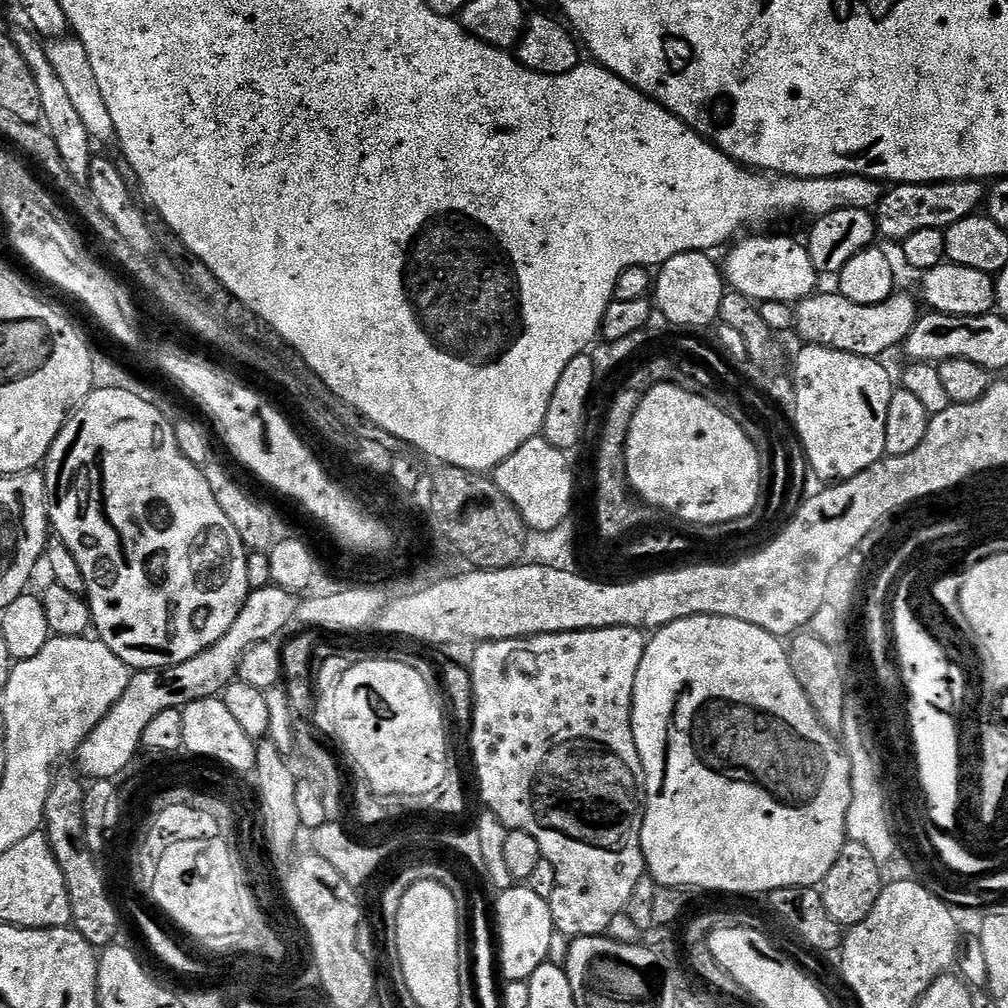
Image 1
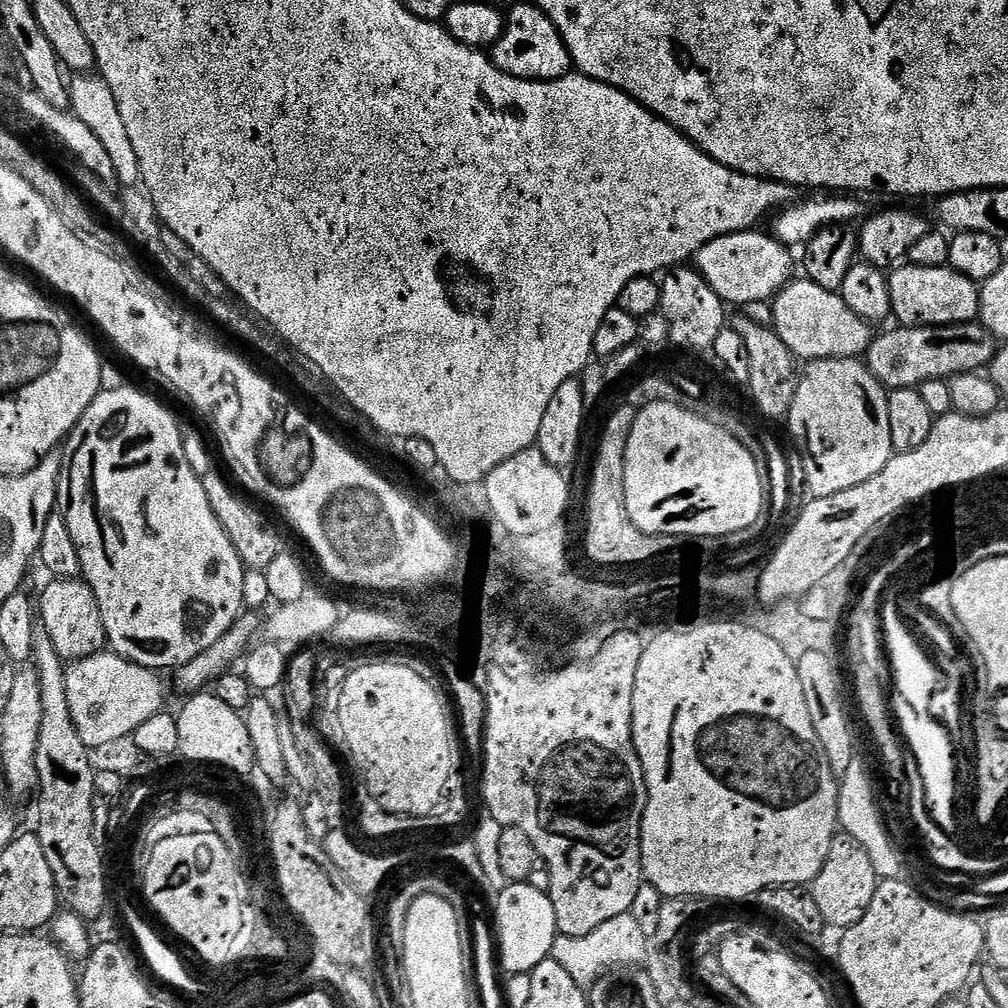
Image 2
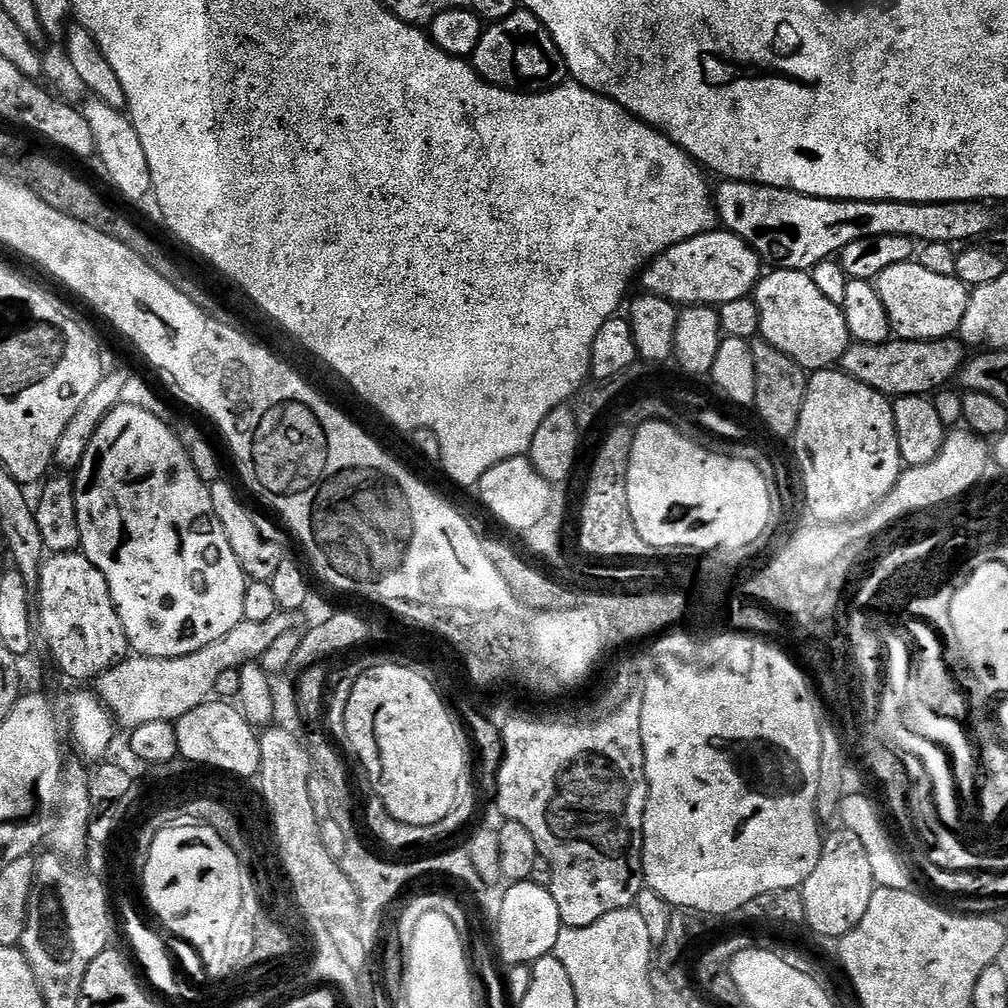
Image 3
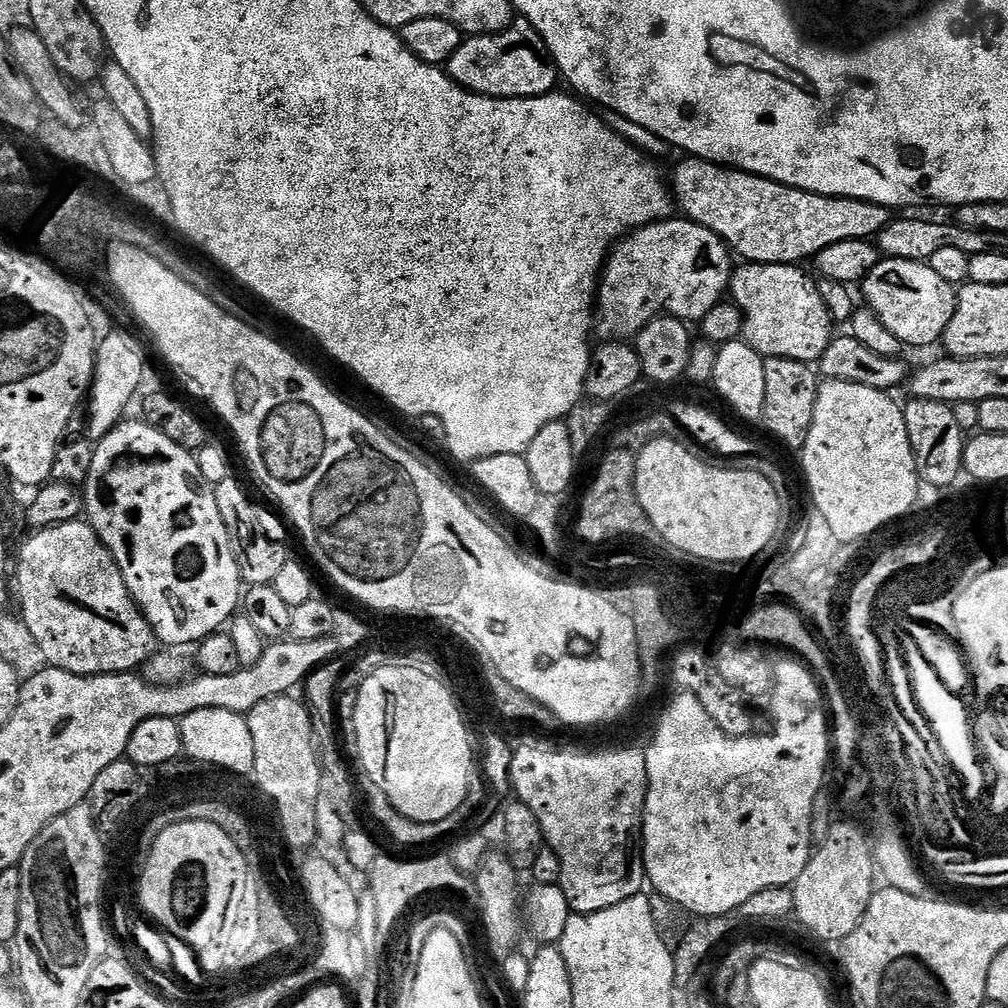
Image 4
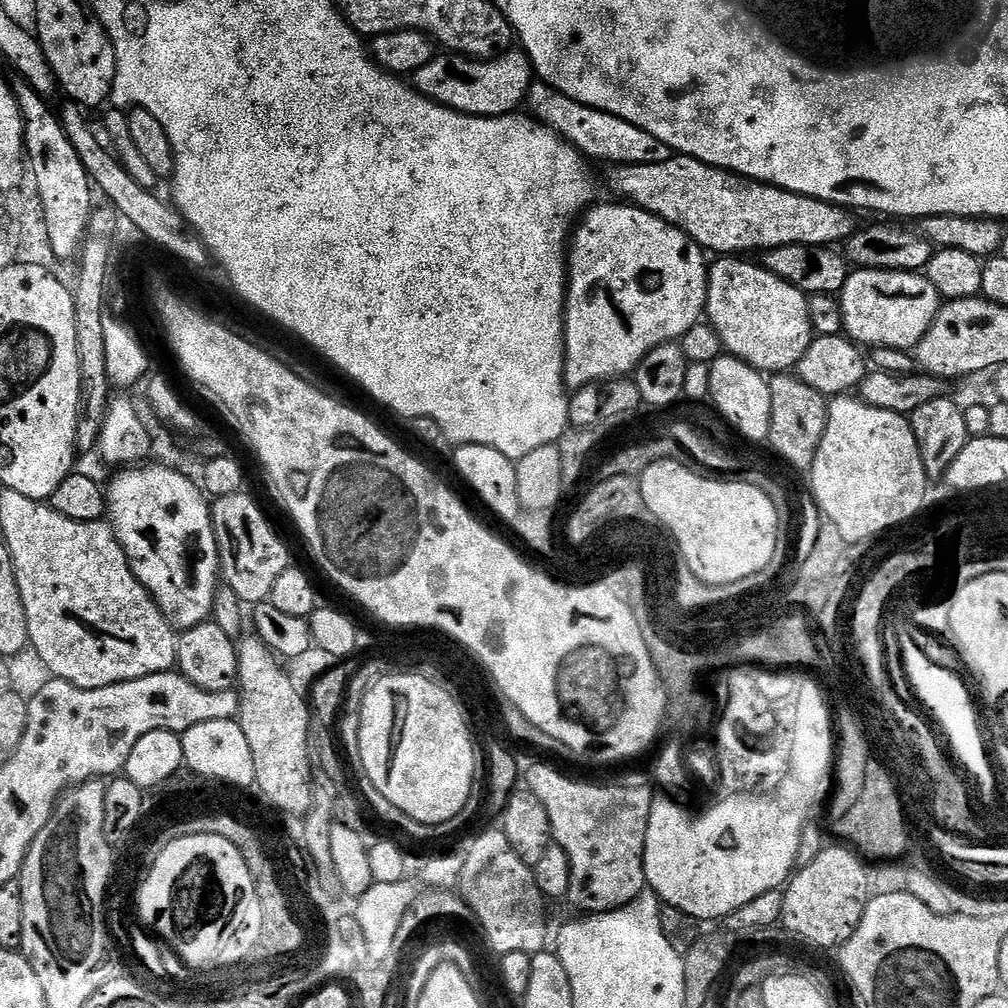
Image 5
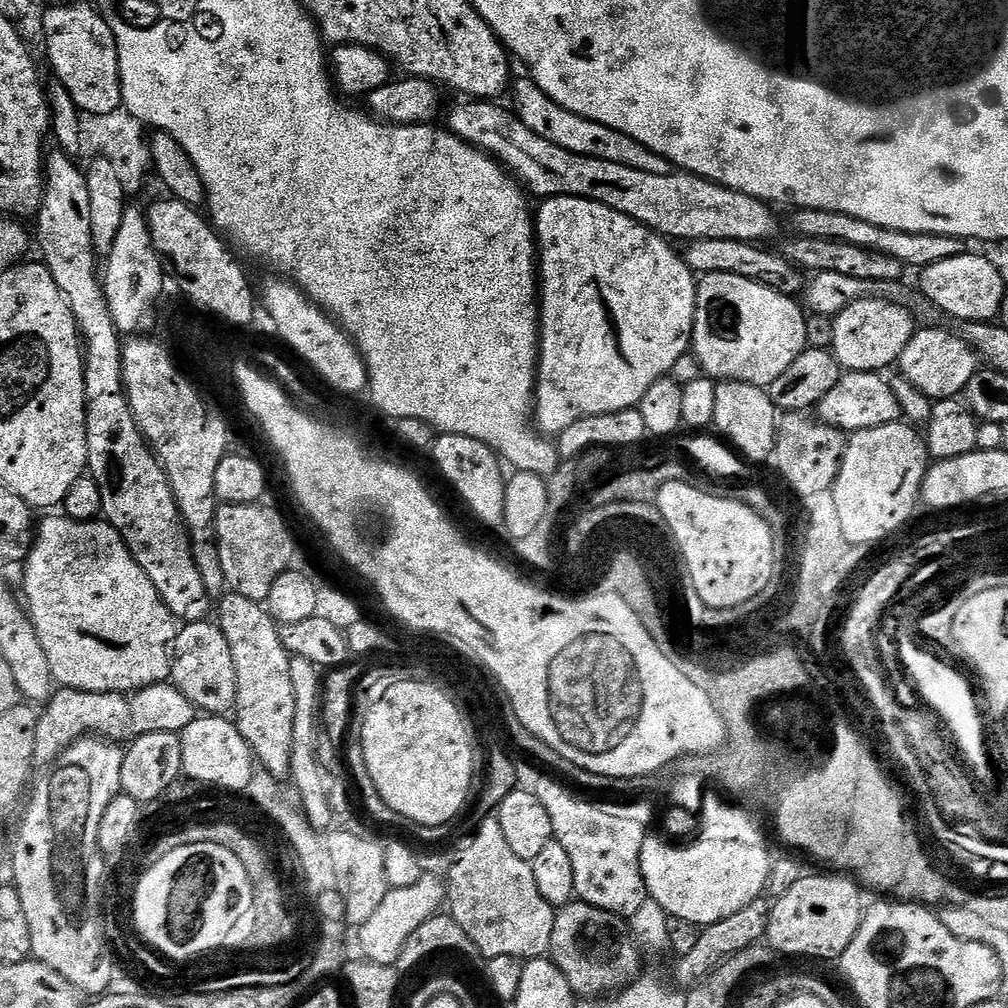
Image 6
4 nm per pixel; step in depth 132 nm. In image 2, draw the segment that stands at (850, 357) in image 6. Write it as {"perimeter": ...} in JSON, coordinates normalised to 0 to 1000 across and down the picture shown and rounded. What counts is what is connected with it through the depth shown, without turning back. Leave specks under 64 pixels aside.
{"perimeter":[[[893,264],[881,274],[881,283],[885,297],[885,313],[893,316],[890,318],[899,325],[938,325],[943,321],[963,321],[972,313],[973,283],[939,264]]]}

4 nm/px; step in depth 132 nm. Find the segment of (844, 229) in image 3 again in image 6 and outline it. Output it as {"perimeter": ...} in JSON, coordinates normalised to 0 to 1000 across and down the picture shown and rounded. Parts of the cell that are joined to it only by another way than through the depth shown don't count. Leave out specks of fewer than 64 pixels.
{"perimeter":[[[471,97],[456,102],[460,103],[444,111],[443,130],[449,131],[463,143],[470,144],[477,151],[484,152],[489,159],[500,164],[529,195],[530,193],[536,194],[535,196],[572,194],[597,200],[597,204],[605,204],[629,216],[633,221],[640,222],[647,229],[654,230],[656,234],[666,236],[668,239],[675,238],[674,240],[696,236],[762,240],[758,238],[775,233],[773,232],[774,218],[766,211],[769,210],[767,203],[757,198],[729,190],[727,187],[709,183],[706,179],[697,179],[695,175],[688,175],[686,171],[678,169],[668,170],[667,173],[640,173],[638,169],[625,169],[625,165],[613,165],[613,161],[601,161],[597,157],[581,157],[573,153],[565,153],[565,149],[558,149],[558,145],[550,145],[550,141],[542,141],[542,137],[530,133],[530,129],[526,129],[522,121],[514,118],[507,106],[499,107],[496,101]]]}

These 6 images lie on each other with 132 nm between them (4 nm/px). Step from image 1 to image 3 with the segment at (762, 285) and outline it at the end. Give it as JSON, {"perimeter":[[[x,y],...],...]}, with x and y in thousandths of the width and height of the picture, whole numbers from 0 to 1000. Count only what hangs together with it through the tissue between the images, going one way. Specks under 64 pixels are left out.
{"perimeter":[[[707,228],[698,230],[695,234],[689,234],[684,238],[678,238],[663,246],[651,257],[643,261],[643,265],[636,269],[633,282],[638,289],[645,294],[656,294],[666,298],[672,304],[678,302],[707,302],[713,304],[720,300],[728,300],[737,294],[745,295],[756,273],[756,259],[754,254],[734,234],[721,228]]]}

